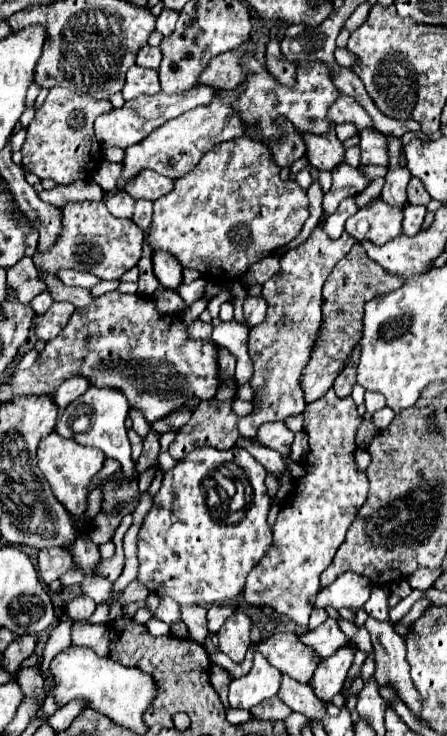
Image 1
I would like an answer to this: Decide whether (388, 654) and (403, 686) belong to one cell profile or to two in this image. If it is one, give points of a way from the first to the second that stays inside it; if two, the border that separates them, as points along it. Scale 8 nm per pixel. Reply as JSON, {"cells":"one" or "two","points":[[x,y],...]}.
{"cells":"one","points":[[394,670]]}

